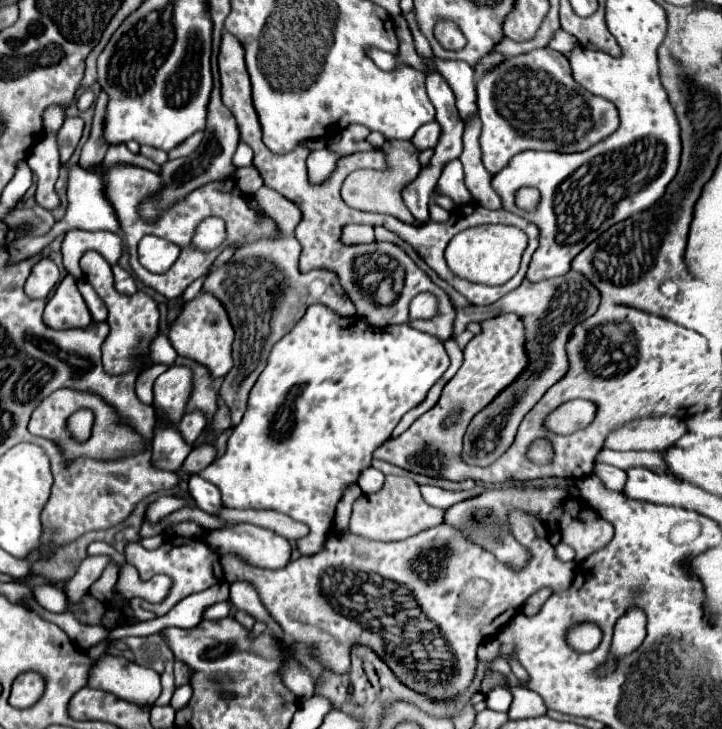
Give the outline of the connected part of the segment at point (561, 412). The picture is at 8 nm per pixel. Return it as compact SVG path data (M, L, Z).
M573 400L557 406L557 410L549 412L545 418L545 426L555 434L573 434L579 428L585 428L595 414L595 406L587 400Z

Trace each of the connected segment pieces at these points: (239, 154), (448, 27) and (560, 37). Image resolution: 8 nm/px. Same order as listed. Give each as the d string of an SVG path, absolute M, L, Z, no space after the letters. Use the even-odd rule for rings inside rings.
M239 142L237 152L235 152L235 156L233 156L233 164L235 164L237 168L241 168L241 166L249 166L251 162L253 162L253 150L251 150L245 142Z
M437 20L437 24L435 24L435 38L447 50L461 50L461 48L465 48L465 36L459 30L459 26L455 22L451 22L451 20Z
M563 30L555 32L555 38L549 42L549 48L557 50L561 54L569 54L575 46L577 46L577 40L573 36L569 36L567 32L563 32Z

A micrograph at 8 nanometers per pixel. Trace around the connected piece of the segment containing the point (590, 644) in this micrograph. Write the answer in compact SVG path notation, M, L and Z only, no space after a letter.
M579 624L569 632L569 644L579 652L591 652L601 640L601 630L595 624Z

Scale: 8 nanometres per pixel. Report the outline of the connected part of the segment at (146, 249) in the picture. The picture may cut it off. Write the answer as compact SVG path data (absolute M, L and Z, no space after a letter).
M143 238L139 244L139 262L154 273L165 273L179 256L179 248L162 238Z

